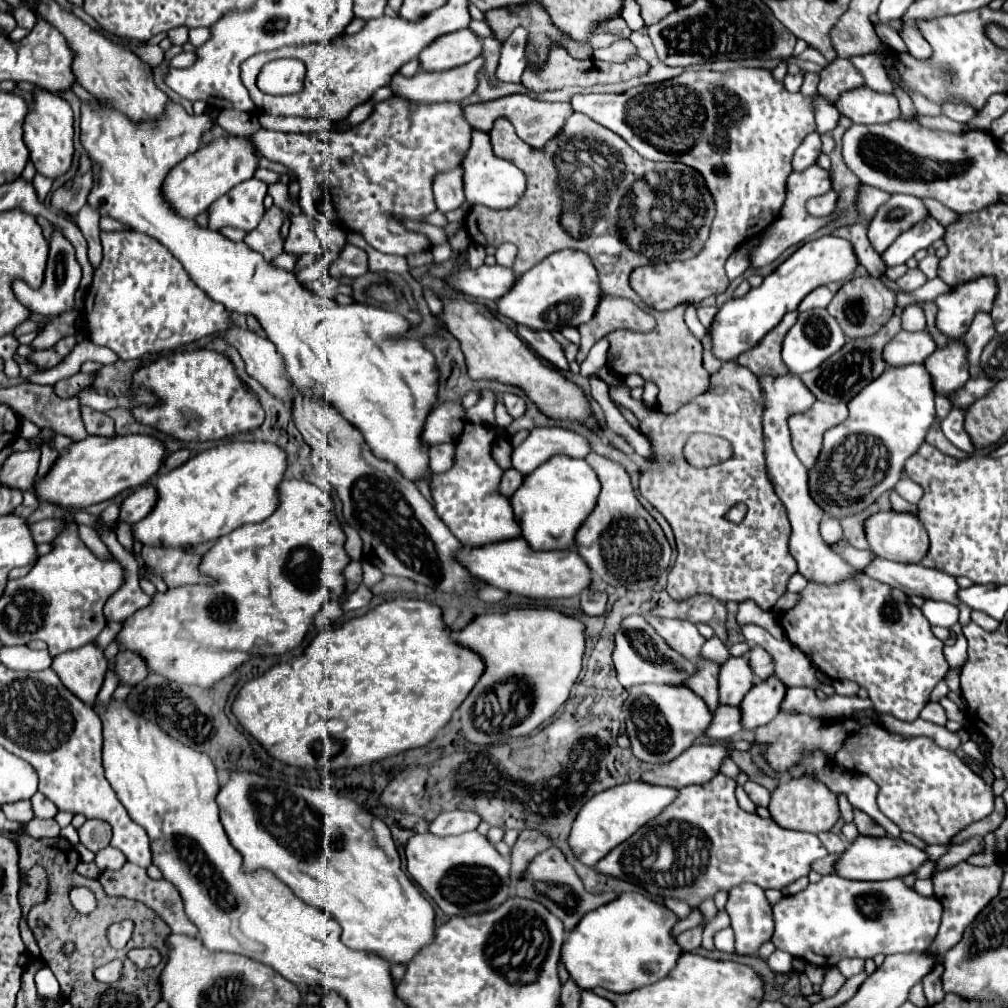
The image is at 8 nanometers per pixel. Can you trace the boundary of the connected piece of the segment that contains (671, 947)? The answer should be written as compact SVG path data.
M623 893L617 899L589 911L567 939L561 949L561 961L579 989L603 987L613 993L629 993L663 979L677 963L681 953L671 937L675 915L641 893Z

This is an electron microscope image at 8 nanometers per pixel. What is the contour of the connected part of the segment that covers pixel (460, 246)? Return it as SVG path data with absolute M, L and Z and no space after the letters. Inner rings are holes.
M461 225L461 227L455 231L455 235L449 239L449 245L451 245L453 253L465 251L465 249L467 249L467 245L471 245L471 239L469 239L469 235L467 235L467 231L465 231L465 227L463 227L463 225Z

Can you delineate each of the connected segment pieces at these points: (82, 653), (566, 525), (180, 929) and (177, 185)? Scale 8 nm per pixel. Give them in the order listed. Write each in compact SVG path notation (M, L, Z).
M87 643L85 647L61 653L53 659L51 669L73 695L77 695L83 703L93 705L107 671L107 659L99 647Z
M553 455L533 473L525 475L521 487L511 497L515 519L523 537L535 551L547 549L575 549L575 531L589 517L599 497L599 479L585 459L567 455Z
M125 863L123 869L119 871L103 871L99 875L99 881L105 889L107 895L113 895L113 897L127 897L127 899L135 899L135 901L141 901L145 903L147 907L151 907L157 915L161 915L161 919L171 927L173 933L185 933L189 937L197 937L197 927L187 919L185 911L183 911L183 901L181 901L181 895L175 891L175 887L165 881L165 879L149 879L145 869L143 867L137 867L133 863Z
M221 137L209 145L199 147L187 159L177 163L163 181L163 195L169 207L181 215L183 219L195 219L201 215L213 201L217 201L225 191L235 187L237 183L253 177L257 169L257 155L249 143L249 139L241 137Z

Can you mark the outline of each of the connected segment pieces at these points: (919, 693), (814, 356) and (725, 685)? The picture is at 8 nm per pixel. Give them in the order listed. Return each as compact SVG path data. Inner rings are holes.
M863 573L831 585L809 581L799 595L801 599L797 601L797 605L779 617L787 639L801 651L805 651L815 667L831 679L851 679L859 683L859 687L867 689L877 713L887 713L901 721L919 719L919 713L927 705L933 687L949 671L949 663L943 655L943 641L933 635L923 611L911 605L909 597L903 591L863 577Z
M811 309L811 311L799 313L797 323L789 329L783 341L783 363L789 367L791 373L803 375L819 367L825 359L837 353L843 345L845 345L845 335L841 327L837 325L837 321L825 309Z
M729 657L719 673L719 703L739 707L745 693L753 687L753 671L743 657Z

